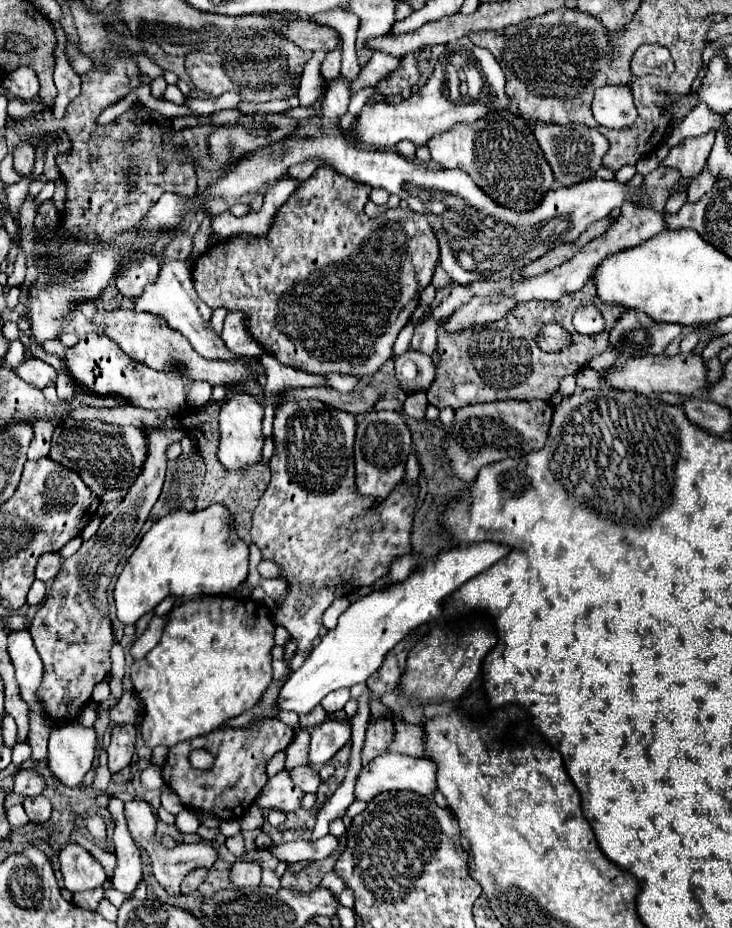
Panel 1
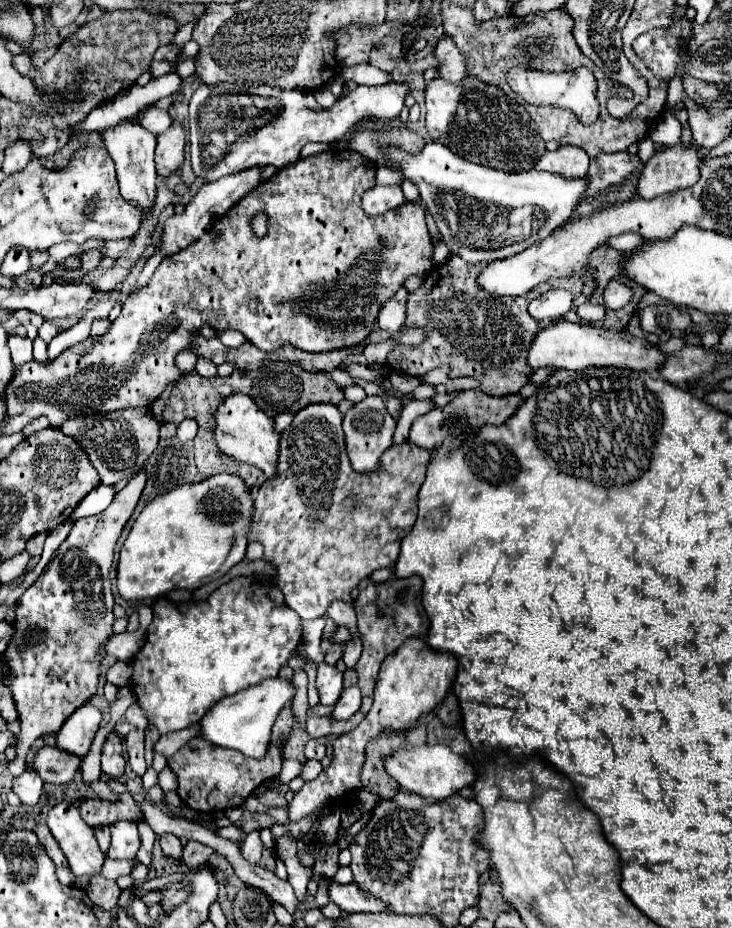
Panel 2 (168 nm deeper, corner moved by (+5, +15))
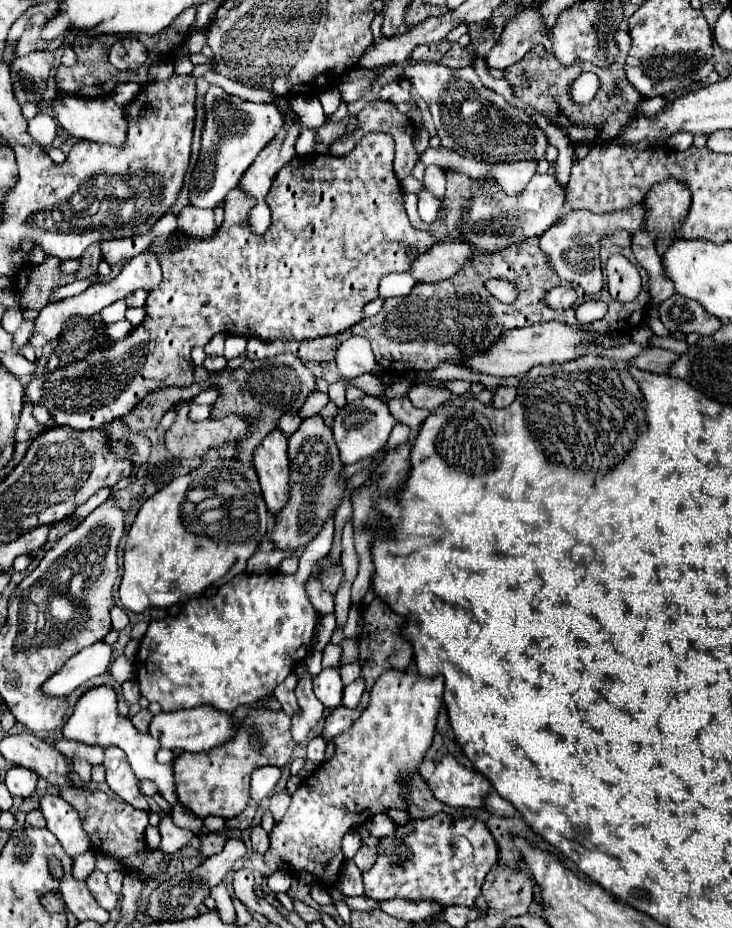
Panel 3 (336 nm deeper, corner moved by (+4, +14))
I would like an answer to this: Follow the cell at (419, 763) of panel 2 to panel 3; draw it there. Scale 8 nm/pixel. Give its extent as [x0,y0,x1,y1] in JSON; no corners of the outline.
[427,754,489,808]

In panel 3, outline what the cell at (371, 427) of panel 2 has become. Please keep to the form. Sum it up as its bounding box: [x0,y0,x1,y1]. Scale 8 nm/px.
[333,396,395,464]

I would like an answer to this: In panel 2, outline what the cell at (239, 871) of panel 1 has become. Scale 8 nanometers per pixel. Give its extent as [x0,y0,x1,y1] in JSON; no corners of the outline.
[242,831,264,865]

